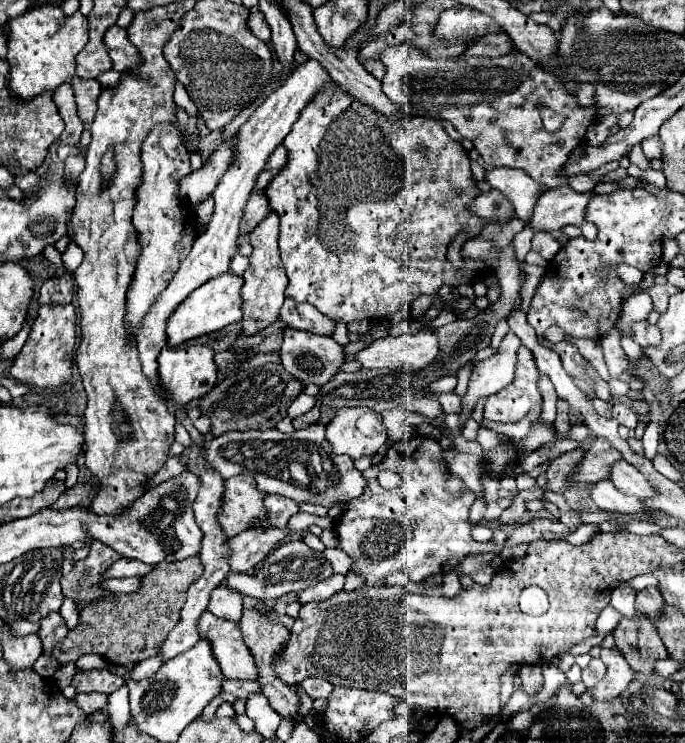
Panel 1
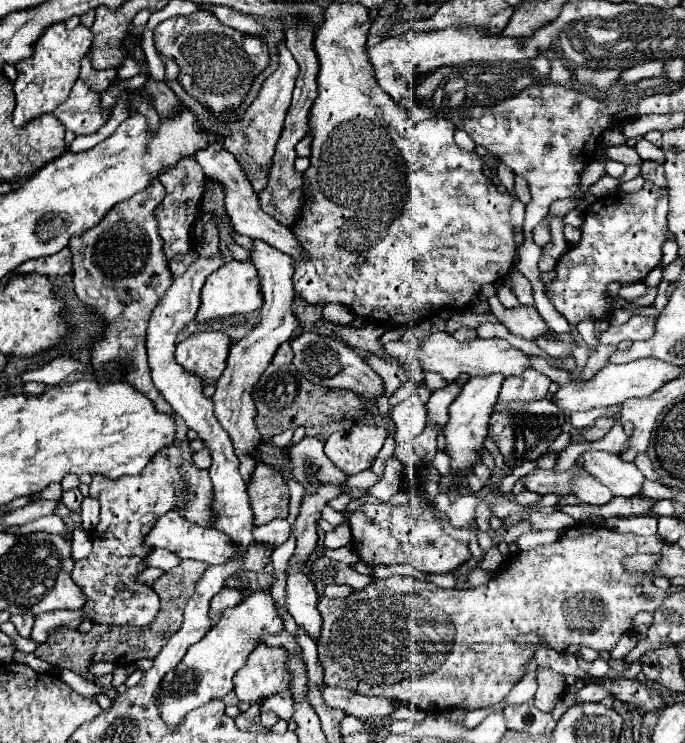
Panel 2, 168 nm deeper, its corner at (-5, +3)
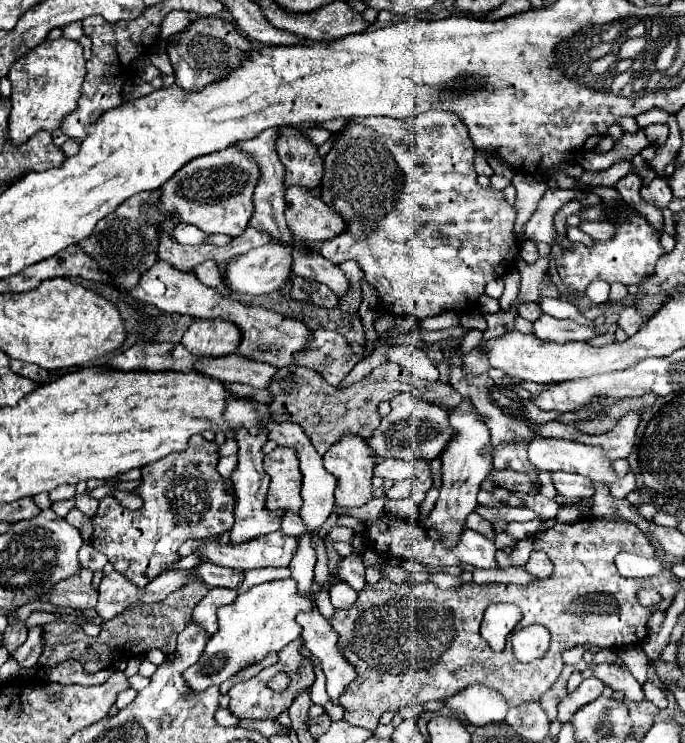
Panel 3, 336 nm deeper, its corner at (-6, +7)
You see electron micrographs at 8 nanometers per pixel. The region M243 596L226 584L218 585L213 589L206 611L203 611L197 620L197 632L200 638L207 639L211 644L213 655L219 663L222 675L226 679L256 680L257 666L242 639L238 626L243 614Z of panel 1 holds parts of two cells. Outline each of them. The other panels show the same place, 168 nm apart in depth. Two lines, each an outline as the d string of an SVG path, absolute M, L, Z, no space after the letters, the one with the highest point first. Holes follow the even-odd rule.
M226 584L213 589L207 610L226 621L238 622L244 611L243 596Z
M211 611L201 613L197 620L200 638L211 644L213 655L226 679L256 680L257 666L242 639L238 622L216 617Z

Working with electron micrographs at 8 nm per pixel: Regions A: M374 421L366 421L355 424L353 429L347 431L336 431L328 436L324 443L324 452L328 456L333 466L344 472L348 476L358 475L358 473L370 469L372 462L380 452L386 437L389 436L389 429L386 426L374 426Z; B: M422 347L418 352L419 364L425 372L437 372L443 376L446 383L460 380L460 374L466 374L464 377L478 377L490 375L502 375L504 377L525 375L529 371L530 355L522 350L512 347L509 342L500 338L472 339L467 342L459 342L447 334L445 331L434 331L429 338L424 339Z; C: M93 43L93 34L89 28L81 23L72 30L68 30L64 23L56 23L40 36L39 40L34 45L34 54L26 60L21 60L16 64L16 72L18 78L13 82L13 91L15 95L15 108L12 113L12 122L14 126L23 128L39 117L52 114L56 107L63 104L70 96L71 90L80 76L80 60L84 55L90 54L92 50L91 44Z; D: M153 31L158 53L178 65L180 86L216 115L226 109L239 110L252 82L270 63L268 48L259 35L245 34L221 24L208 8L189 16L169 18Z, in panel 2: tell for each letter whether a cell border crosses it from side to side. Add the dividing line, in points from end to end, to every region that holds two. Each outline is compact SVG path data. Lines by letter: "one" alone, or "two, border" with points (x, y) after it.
A: one
B: one
C: one
D: one

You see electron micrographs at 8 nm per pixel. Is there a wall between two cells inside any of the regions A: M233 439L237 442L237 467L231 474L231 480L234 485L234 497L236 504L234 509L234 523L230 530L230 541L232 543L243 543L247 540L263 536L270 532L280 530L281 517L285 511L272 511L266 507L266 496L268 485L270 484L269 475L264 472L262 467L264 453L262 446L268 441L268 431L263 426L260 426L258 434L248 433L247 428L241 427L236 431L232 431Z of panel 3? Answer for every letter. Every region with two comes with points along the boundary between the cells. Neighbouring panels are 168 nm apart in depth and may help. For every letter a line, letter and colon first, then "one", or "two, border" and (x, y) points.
A: one

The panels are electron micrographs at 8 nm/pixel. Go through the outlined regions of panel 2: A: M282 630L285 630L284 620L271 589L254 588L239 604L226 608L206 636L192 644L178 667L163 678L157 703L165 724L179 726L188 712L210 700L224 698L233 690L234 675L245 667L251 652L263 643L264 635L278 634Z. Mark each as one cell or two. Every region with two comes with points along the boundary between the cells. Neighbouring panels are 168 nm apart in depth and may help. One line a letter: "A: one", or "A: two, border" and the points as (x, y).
A: one

